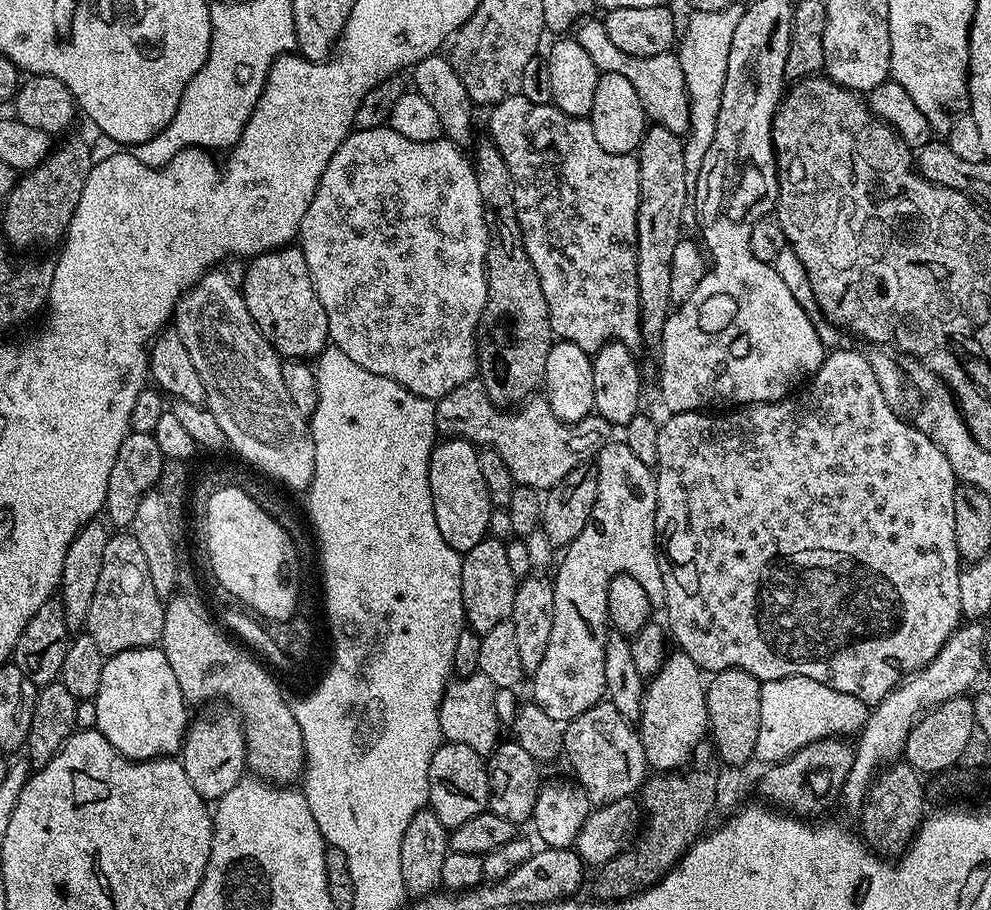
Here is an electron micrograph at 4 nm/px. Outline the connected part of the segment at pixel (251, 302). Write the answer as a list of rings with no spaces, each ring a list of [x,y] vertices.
[[[298,246],[275,248],[273,252],[251,257],[247,264],[242,291],[246,310],[250,310],[250,318],[254,318],[260,333],[271,342],[281,357],[315,361],[330,344],[328,319],[326,310],[322,310],[322,302],[318,302],[304,252]]]

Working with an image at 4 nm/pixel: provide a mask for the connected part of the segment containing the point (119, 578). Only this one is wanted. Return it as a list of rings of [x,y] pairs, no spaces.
[[[128,530],[112,534],[103,551],[102,570],[99,571],[98,586],[90,601],[86,623],[86,632],[94,638],[101,654],[107,658],[122,650],[153,647],[162,634],[164,606],[165,601],[158,590],[154,590],[138,538],[134,538]]]

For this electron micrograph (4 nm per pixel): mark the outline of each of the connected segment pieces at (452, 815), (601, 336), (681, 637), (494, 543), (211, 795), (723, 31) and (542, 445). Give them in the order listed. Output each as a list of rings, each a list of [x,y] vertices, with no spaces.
[[[441,743],[440,749],[430,758],[430,774],[428,775],[427,807],[449,830],[462,826],[478,814],[489,811],[488,770],[485,757],[479,756],[470,746]]]
[[[522,95],[507,96],[502,103],[495,105],[488,116],[487,135],[498,146],[498,154],[506,158],[506,166],[510,169],[510,178],[514,186],[514,206],[518,214],[518,222],[522,226],[522,238],[526,246],[526,254],[530,254],[530,262],[534,262],[534,270],[538,270],[538,282],[542,282],[542,294],[546,294],[546,306],[550,314],[550,326],[553,337],[574,342],[574,346],[582,346],[590,354],[610,343],[624,344],[635,349],[641,343],[640,335],[640,299],[638,298],[638,258],[636,257],[636,227],[638,226],[638,202],[640,201],[640,162],[632,154],[610,154],[598,146],[598,138],[594,138],[591,119],[582,116],[567,116],[555,104],[535,104]]]
[[[840,346],[840,347],[837,347],[837,348],[836,348],[836,349],[835,349],[835,350],[832,350],[832,351],[829,351],[829,352],[828,352],[828,353],[827,353],[827,355],[825,355],[825,358],[824,358],[824,361],[823,361],[823,362],[822,362],[822,366],[821,366],[821,367],[820,367],[820,368],[819,368],[819,370],[817,370],[817,372],[816,372],[816,373],[815,373],[815,374],[814,374],[814,375],[813,375],[813,376],[811,376],[811,377],[810,377],[810,379],[809,379],[809,380],[808,380],[808,381],[807,381],[807,383],[805,383],[805,384],[804,384],[804,385],[803,385],[803,387],[801,387],[801,388],[800,388],[800,389],[799,389],[799,391],[797,391],[797,392],[796,392],[796,393],[795,393],[795,394],[793,394],[793,395],[791,395],[791,396],[785,396],[785,397],[784,397],[784,399],[783,399],[783,400],[775,400],[775,401],[774,401],[774,402],[766,402],[766,403],[765,403],[765,404],[746,404],[746,405],[743,405],[743,406],[736,406],[736,407],[733,407],[733,408],[732,408],[732,409],[731,409],[731,410],[724,410],[724,411],[721,411],[721,412],[724,412],[724,413],[722,413],[722,414],[721,414],[721,416],[711,416],[711,415],[712,415],[712,414],[713,414],[713,413],[712,413],[712,412],[711,412],[711,411],[708,411],[708,410],[701,410],[701,411],[699,411],[699,412],[674,412],[674,413],[671,413],[671,415],[669,415],[669,416],[668,416],[668,417],[667,417],[667,418],[668,418],[668,419],[669,419],[669,420],[668,420],[668,421],[666,421],[666,422],[664,422],[664,421],[663,421],[663,423],[661,423],[661,424],[660,424],[660,425],[659,425],[659,427],[660,427],[660,433],[659,433],[659,434],[658,434],[658,456],[657,456],[657,460],[656,460],[656,463],[655,463],[655,465],[654,465],[654,475],[655,475],[655,478],[656,478],[656,539],[657,539],[657,541],[658,541],[658,551],[659,551],[659,553],[660,553],[660,569],[661,569],[661,570],[662,570],[662,582],[663,582],[663,583],[664,583],[664,603],[663,603],[663,607],[664,607],[664,608],[665,608],[665,609],[667,609],[667,608],[668,608],[668,624],[667,624],[667,623],[666,623],[666,628],[667,628],[667,631],[668,631],[668,632],[669,632],[669,633],[670,633],[670,636],[671,636],[671,639],[672,639],[672,640],[673,640],[673,641],[674,641],[674,644],[675,644],[675,647],[676,647],[676,648],[677,648],[677,649],[679,649],[679,651],[682,651],[682,652],[685,652],[685,653],[686,653],[686,654],[687,654],[687,656],[689,656],[689,658],[691,658],[691,659],[692,659],[692,661],[694,661],[694,662],[695,662],[695,664],[696,664],[696,665],[697,665],[697,666],[698,666],[698,667],[700,667],[700,668],[701,668],[701,669],[702,669],[702,670],[703,670],[703,671],[704,671],[704,672],[705,672],[705,673],[708,673],[708,674],[715,674],[715,673],[718,673],[718,672],[721,672],[721,671],[722,671],[722,670],[726,670],[726,669],[727,669],[727,668],[741,668],[741,669],[742,669],[742,670],[746,670],[746,671],[747,671],[747,672],[749,672],[749,673],[750,673],[750,674],[754,674],[754,678],[758,678],[758,679],[759,679],[759,680],[761,680],[761,682],[763,682],[763,681],[766,681],[766,680],[777,680],[777,679],[778,679],[778,678],[790,678],[790,677],[791,677],[791,676],[805,676],[805,677],[806,677],[806,678],[814,678],[814,682],[822,682],[822,683],[823,683],[823,684],[825,684],[825,685],[826,685],[826,686],[834,686],[834,690],[842,690],[842,694],[854,694],[854,698],[858,698],[858,699],[859,699],[859,700],[861,700],[861,701],[862,701],[862,702],[863,702],[863,703],[864,703],[864,704],[866,704],[866,705],[869,705],[869,706],[875,706],[875,705],[877,705],[877,704],[880,704],[880,703],[881,703],[881,702],[882,702],[882,698],[886,698],[886,694],[890,694],[890,693],[891,693],[891,692],[892,692],[892,689],[893,689],[893,688],[895,688],[895,687],[896,687],[896,685],[897,685],[897,684],[899,684],[899,683],[901,683],[901,680],[902,680],[902,677],[903,677],[903,676],[904,676],[904,675],[905,675],[905,674],[911,674],[911,673],[913,673],[913,672],[918,672],[918,671],[920,671],[920,669],[922,669],[922,668],[925,668],[925,667],[926,667],[926,665],[928,665],[928,663],[929,663],[929,662],[931,662],[931,661],[932,661],[932,659],[933,659],[933,658],[934,658],[934,657],[936,657],[936,655],[937,655],[937,654],[938,654],[938,650],[942,650],[942,646],[943,646],[943,645],[944,645],[944,643],[946,643],[946,641],[947,641],[947,640],[949,640],[949,638],[950,638],[950,637],[951,637],[951,636],[952,636],[952,634],[953,634],[953,632],[955,632],[955,631],[956,631],[956,629],[957,629],[957,628],[959,628],[959,627],[960,627],[960,625],[961,625],[961,623],[962,623],[962,617],[961,617],[961,614],[960,614],[960,590],[959,590],[959,588],[958,588],[958,582],[959,582],[959,581],[960,581],[960,574],[961,574],[961,571],[962,571],[962,561],[961,561],[961,559],[960,559],[960,551],[959,551],[959,550],[958,550],[958,546],[957,546],[957,545],[956,545],[956,539],[955,539],[955,538],[954,538],[954,494],[955,494],[955,493],[956,493],[956,489],[957,489],[957,487],[958,487],[958,481],[957,481],[957,478],[956,478],[956,475],[955,475],[955,474],[954,474],[954,470],[953,470],[953,469],[952,469],[952,467],[951,467],[951,466],[950,466],[950,462],[949,462],[949,461],[948,461],[948,459],[947,459],[947,458],[946,458],[946,454],[945,454],[945,453],[944,453],[944,451],[943,451],[943,450],[941,450],[941,448],[939,448],[939,446],[938,446],[938,445],[937,445],[937,444],[936,444],[936,443],[934,443],[934,442],[933,442],[933,441],[932,441],[932,440],[931,440],[931,438],[929,438],[929,437],[928,437],[928,436],[927,436],[927,435],[926,435],[926,434],[922,434],[922,430],[918,430],[918,429],[917,429],[917,428],[915,428],[915,427],[914,427],[914,425],[912,425],[912,424],[910,424],[910,423],[908,423],[908,421],[907,421],[907,420],[903,420],[903,419],[902,419],[902,418],[901,418],[901,417],[900,417],[900,416],[899,416],[899,414],[897,414],[897,412],[895,412],[895,410],[893,410],[893,409],[892,409],[892,407],[890,407],[890,405],[889,405],[889,404],[888,404],[888,403],[887,403],[887,402],[886,402],[886,394],[882,394],[882,386],[878,386],[878,378],[877,378],[877,377],[876,377],[876,375],[875,375],[875,374],[874,374],[874,370],[873,370],[873,369],[872,369],[872,367],[871,367],[871,366],[870,366],[870,362],[869,362],[869,361],[868,361],[868,358],[867,358],[867,355],[865,355],[865,353],[864,353],[864,352],[863,352],[863,351],[862,351],[862,352],[861,352],[861,353],[860,353],[860,352],[851,352],[851,350],[850,350],[850,349],[848,349],[848,348],[846,348],[846,346]]]
[[[495,535],[484,537],[474,550],[462,556],[462,606],[467,627],[473,632],[486,633],[494,630],[498,622],[509,619],[518,580],[510,571],[509,560],[506,559],[506,543],[503,539],[495,540]]]
[[[224,711],[221,716],[193,719],[184,734],[182,763],[186,778],[194,782],[194,790],[198,790],[198,794],[208,802],[219,800],[226,790],[234,790],[246,776],[248,751],[244,745],[243,727],[231,711]]]
[[[736,2],[722,10],[693,11],[688,25],[685,28],[683,25],[682,35],[678,40],[678,55],[684,75],[684,91],[688,93],[688,130],[684,140],[684,161],[686,162],[686,186],[690,190],[701,183],[702,173],[705,171],[704,156],[710,150],[710,142],[714,142],[714,126],[718,126],[718,110],[722,106],[722,82],[726,82],[726,62],[730,58],[730,41],[734,39],[734,26],[738,26],[743,13],[744,8]]]
[[[478,378],[454,386],[450,394],[435,401],[435,406],[436,426],[445,437],[496,449],[516,483],[537,490],[547,490],[562,482],[570,470],[591,461],[613,439],[614,425],[606,422],[606,418],[593,414],[576,424],[567,424],[557,418],[547,399],[540,394],[525,400],[518,410],[498,408]]]

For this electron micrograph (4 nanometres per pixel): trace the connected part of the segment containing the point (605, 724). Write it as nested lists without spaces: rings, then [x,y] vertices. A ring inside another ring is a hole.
[[[607,702],[590,706],[586,714],[578,714],[578,718],[567,721],[564,729],[564,756],[576,775],[572,775],[575,783],[583,788],[591,803],[596,806],[618,802],[618,798],[639,793],[650,772],[639,731]]]

